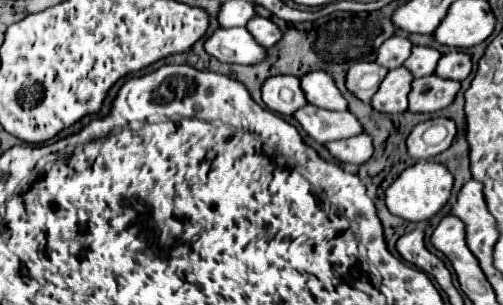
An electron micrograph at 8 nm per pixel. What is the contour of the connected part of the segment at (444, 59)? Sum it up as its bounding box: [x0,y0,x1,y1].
[435,50,471,82]

